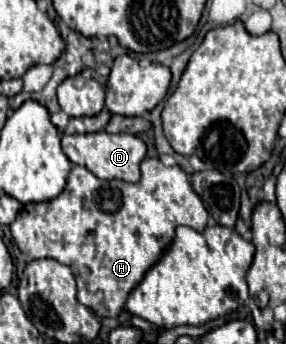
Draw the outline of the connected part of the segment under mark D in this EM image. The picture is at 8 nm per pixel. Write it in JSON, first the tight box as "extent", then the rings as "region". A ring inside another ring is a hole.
{"extent":[62,132,146,182],"region":[[[94,132],[94,134],[64,134],[62,136],[62,150],[72,164],[86,166],[98,178],[118,178],[124,182],[138,182],[140,180],[140,162],[146,156],[146,144],[142,138],[134,134],[108,134],[108,132]]]}

